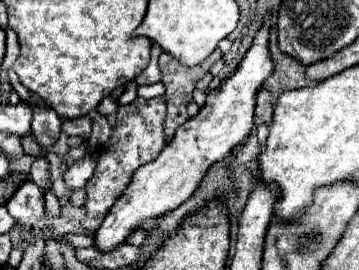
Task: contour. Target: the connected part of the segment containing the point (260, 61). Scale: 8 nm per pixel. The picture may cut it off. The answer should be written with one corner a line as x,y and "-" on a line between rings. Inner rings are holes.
265,16
265,22
261,26
261,30
257,32
251,48
247,50
245,58
241,60
241,64
237,66
235,74
231,78
227,78
223,84
219,84
215,90
207,92
205,98
205,106
199,110
199,114
195,118
189,118
183,126
177,128
175,138
163,148
163,152
149,164
139,166
137,174
133,176
133,182
129,182
129,186
125,188
125,194
113,204
113,210
109,210
109,214
105,216
101,228
95,234
95,248
107,252
113,250
117,246
123,244
123,240
135,230
139,228
145,220
155,220
171,210
175,210
177,206
181,206
185,200
189,200
193,196
193,192
197,190
197,186
201,184
205,172
219,160
227,158
227,154
241,142
247,140
251,128
253,128
253,112
255,112
255,98
259,88
263,86
263,82
273,74
273,60
269,54
269,20
271,16

